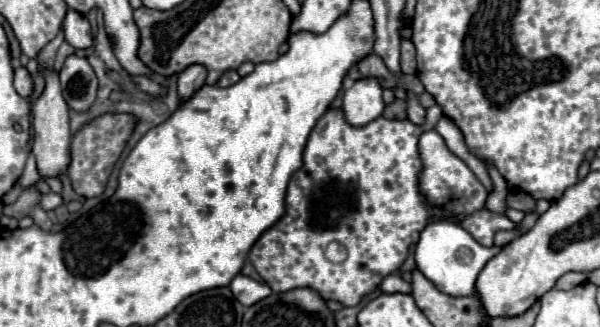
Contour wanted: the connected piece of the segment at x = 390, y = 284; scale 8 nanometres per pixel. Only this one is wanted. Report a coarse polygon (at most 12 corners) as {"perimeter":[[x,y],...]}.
{"perimeter":[[400,274],[382,280],[380,290],[410,292],[410,284]]}

